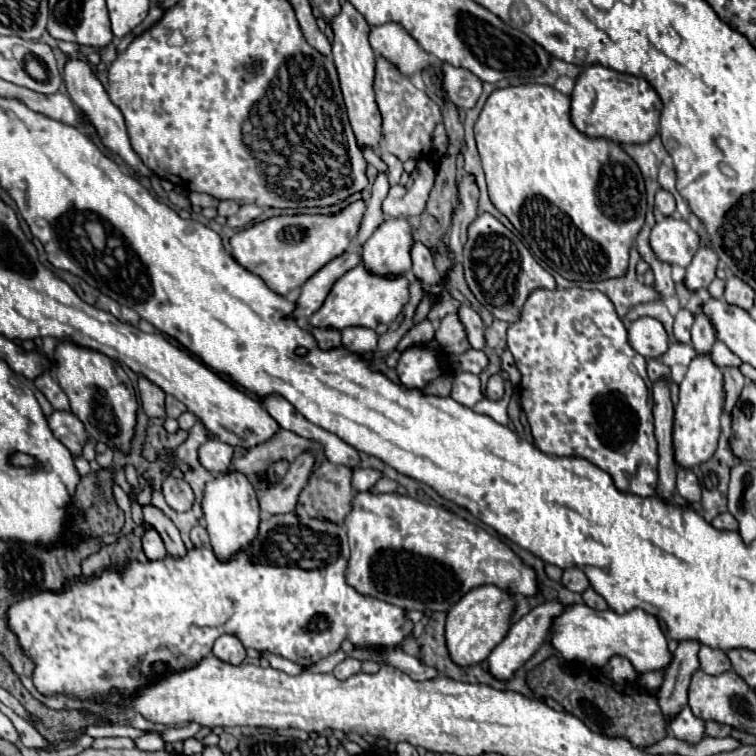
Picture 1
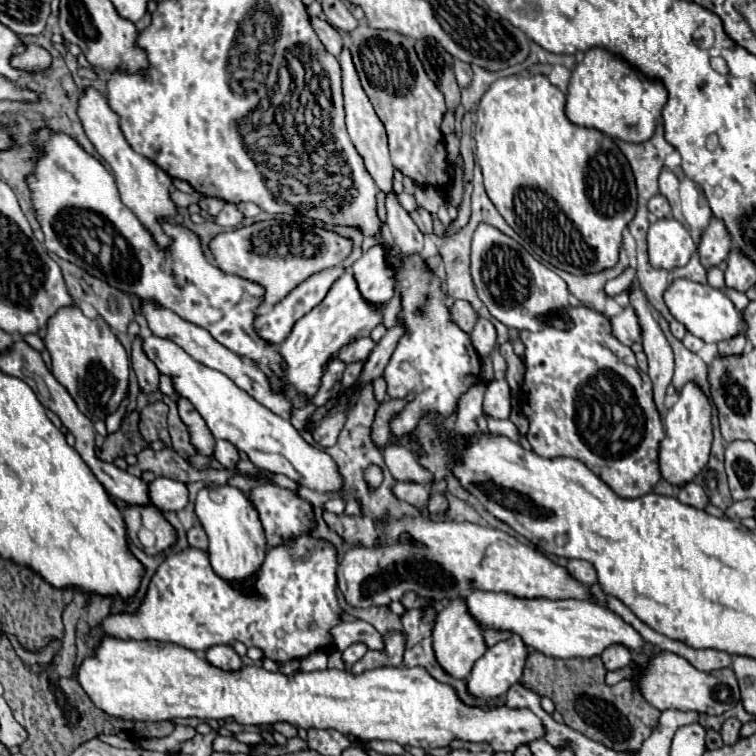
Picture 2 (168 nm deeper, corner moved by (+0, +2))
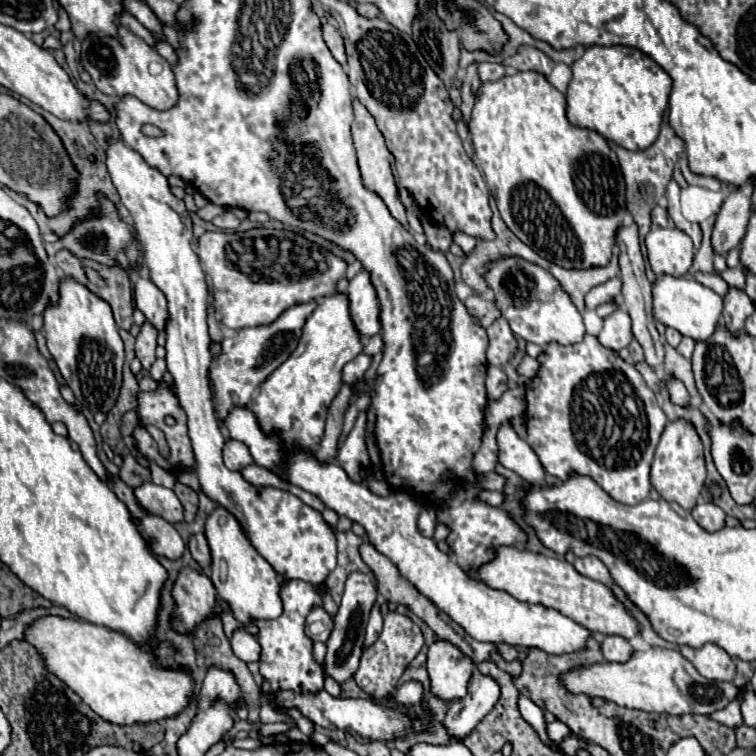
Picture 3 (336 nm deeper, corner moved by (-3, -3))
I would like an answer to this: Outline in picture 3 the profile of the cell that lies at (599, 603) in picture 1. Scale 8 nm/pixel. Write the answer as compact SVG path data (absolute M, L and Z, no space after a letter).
M704 644L702 648L680 646L680 652L682 652L682 656L686 656L694 664L694 668L704 678L722 678L726 682L732 682L736 676L734 658L730 658L716 644Z

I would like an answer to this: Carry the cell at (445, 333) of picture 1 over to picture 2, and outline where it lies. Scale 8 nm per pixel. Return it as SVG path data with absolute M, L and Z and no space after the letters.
M455 301L451 305L451 321L465 333L473 331L473 325L477 321L477 313L467 301Z

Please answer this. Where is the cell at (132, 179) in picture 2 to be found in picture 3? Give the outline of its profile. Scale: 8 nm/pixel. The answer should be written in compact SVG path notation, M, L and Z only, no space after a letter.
M110 140L106 164L122 204L130 210L136 222L136 240L142 246L150 280L162 290L168 302L168 326L164 326L166 364L172 374L180 406L188 414L188 436L196 454L196 474L202 492L210 500L224 506L240 522L252 546L282 578L296 578L314 586L322 586L328 574L336 568L336 536L334 530L324 522L322 514L286 490L272 486L252 486L240 472L230 472L222 462L224 436L214 414L208 380L208 370L212 364L212 352L208 350L212 340L206 326L208 286L200 260L190 246L192 222L184 200L170 192L164 174L148 166L138 152L120 140Z

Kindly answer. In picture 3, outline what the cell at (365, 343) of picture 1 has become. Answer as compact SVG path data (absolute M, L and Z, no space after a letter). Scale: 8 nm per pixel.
M358 354L354 360L350 360L350 362L344 366L344 370L342 370L342 382L348 384L348 386L352 386L354 382L358 382L358 380L364 376L364 372L368 370L370 362L372 362L370 356Z

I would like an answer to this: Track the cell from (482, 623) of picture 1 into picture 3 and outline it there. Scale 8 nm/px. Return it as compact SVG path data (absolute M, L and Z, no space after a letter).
M436 640L428 648L426 670L432 694L444 702L452 702L464 698L468 680L474 670L474 662L450 642Z

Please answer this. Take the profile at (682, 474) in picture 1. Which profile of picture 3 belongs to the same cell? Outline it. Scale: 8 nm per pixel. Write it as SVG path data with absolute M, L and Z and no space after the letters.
M700 502L700 504L696 504L696 508L692 510L692 516L694 516L694 520L696 520L700 526L704 526L704 530L708 530L708 532L720 530L720 528L726 526L726 522L724 522L724 520L726 520L724 510L718 508L718 506L712 504L712 502Z

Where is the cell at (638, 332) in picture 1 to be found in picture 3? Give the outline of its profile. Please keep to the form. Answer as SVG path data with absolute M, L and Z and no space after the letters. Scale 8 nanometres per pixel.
M614 310L610 316L604 318L604 328L598 334L598 342L604 348L610 350L622 350L632 340L632 328L630 328L630 316L624 310Z

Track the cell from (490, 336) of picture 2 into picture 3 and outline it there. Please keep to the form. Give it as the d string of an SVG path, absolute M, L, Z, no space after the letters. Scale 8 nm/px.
M498 318L492 326L486 328L490 346L488 346L488 364L504 366L518 350L518 340L508 326L506 318Z

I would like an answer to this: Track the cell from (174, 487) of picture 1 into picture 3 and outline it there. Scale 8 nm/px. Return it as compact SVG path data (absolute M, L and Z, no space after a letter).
M144 482L142 486L134 488L134 496L144 512L160 516L170 524L176 524L182 520L182 504L174 494L174 490L156 486L154 482Z

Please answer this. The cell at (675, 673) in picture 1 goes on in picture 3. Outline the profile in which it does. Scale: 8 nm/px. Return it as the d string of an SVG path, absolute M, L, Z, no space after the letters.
M736 696L736 698L734 698L734 700L724 708L724 710L714 712L712 718L718 720L718 722L722 722L724 726L732 726L732 728L740 726L740 724L742 724L742 714L740 714L740 696Z

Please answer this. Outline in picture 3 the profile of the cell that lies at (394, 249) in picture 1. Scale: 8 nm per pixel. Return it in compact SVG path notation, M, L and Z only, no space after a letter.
M358 272L348 286L348 302L350 302L350 318L360 334L360 338L372 338L374 334L380 334L380 308L376 290L370 282L368 272Z

